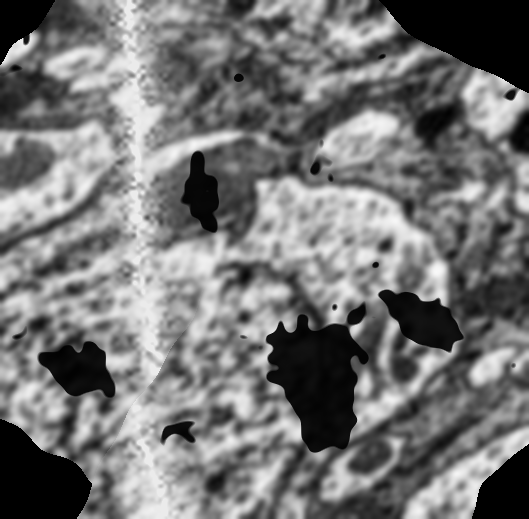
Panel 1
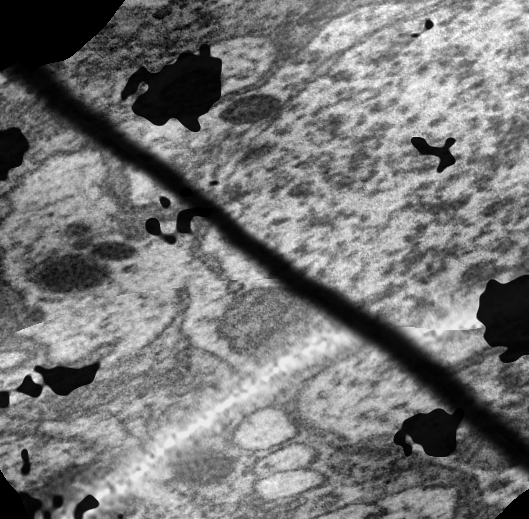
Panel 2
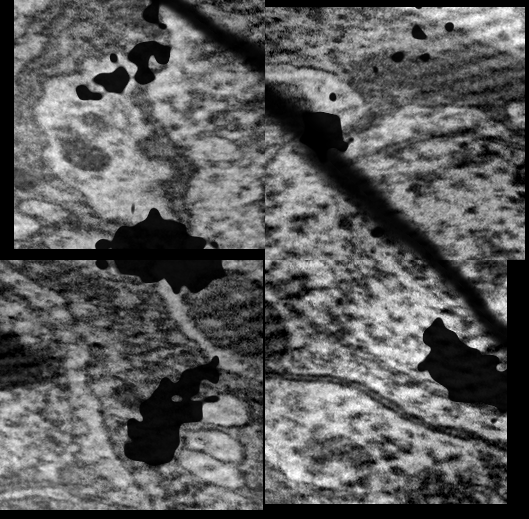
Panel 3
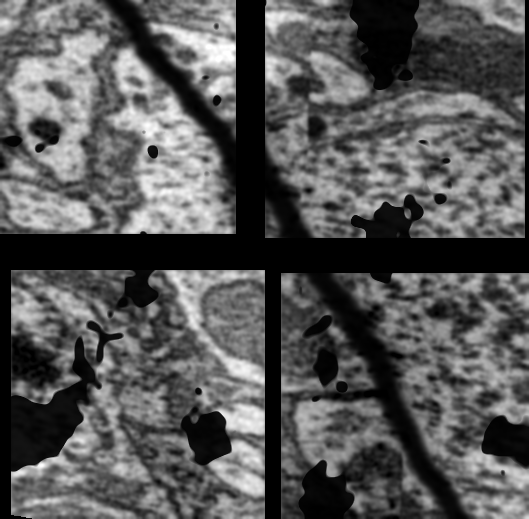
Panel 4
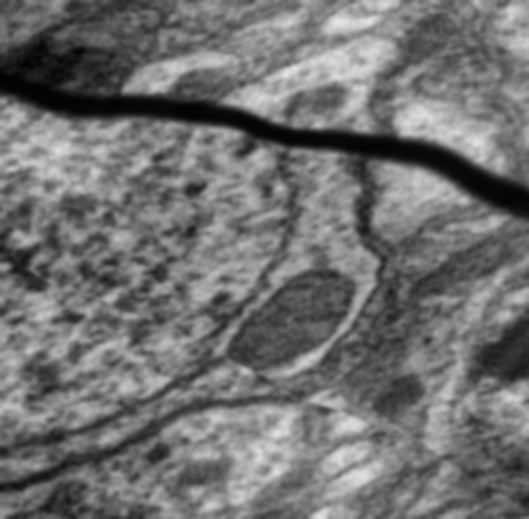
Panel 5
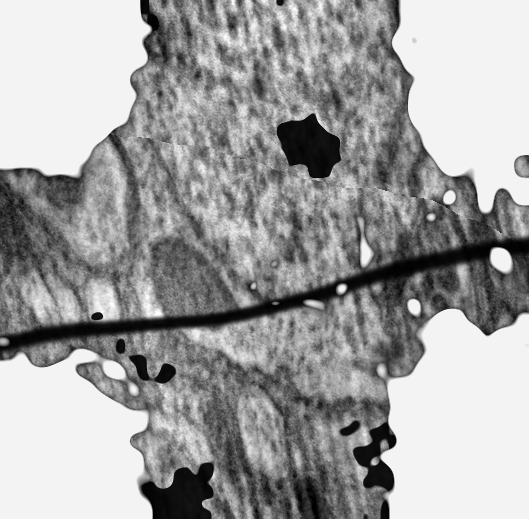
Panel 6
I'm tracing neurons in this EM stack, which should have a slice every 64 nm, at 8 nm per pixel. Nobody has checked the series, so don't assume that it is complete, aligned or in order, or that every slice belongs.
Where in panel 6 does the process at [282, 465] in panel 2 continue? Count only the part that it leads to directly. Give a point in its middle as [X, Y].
[68, 309]

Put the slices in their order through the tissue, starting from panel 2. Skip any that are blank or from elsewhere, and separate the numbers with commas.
2, 5, 3, 4, 6, 1

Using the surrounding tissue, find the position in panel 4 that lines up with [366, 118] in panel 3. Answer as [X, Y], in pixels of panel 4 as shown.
[370, 95]

